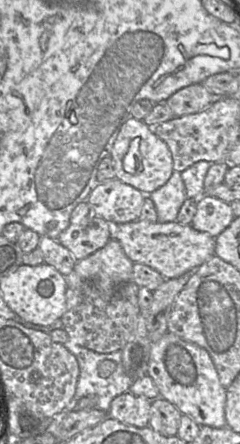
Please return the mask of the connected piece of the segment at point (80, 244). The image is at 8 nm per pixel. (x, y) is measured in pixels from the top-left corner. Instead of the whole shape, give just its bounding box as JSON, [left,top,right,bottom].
[56,201,110,261]

